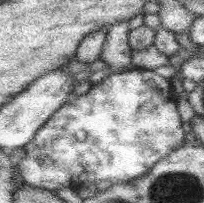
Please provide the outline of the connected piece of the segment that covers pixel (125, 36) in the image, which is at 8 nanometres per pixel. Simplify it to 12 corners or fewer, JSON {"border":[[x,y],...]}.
{"border":[[122,20],[107,29],[99,59],[126,69],[132,60],[130,26]]}

